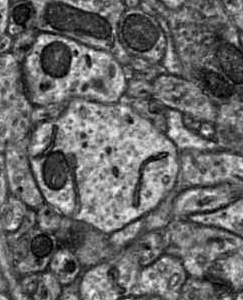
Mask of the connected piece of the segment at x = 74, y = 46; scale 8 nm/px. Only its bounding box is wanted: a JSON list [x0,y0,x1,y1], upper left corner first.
[22,32,127,106]

